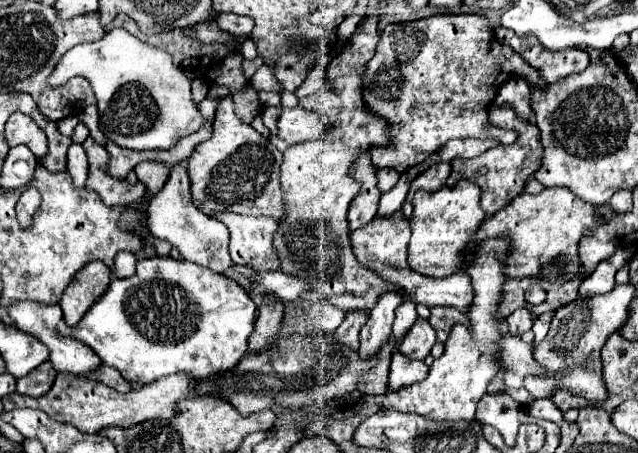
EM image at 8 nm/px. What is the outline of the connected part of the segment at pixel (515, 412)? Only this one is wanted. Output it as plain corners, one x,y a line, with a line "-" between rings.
485,394
477,404
477,416
475,422
491,424
495,426
501,436
517,436
519,424
537,424
535,418
531,418
521,404
517,404
507,394

